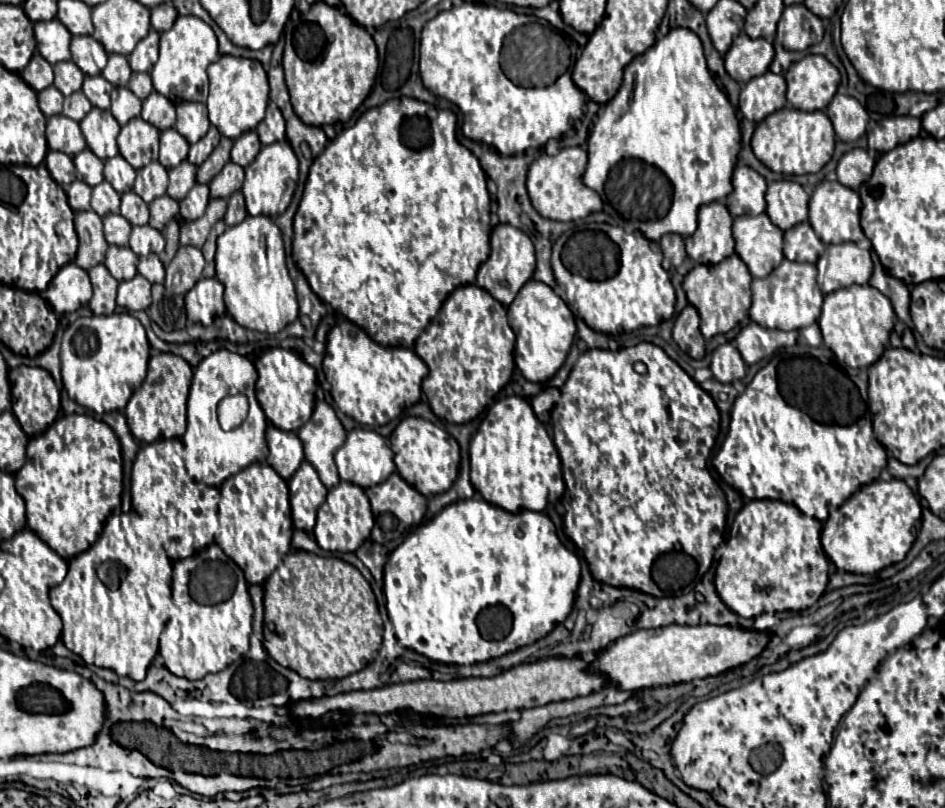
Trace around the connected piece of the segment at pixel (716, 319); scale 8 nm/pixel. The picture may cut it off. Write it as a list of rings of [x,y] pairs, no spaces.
[[[733,254],[725,258],[721,264],[701,264],[695,266],[683,282],[683,290],[687,292],[687,300],[697,308],[701,316],[701,334],[709,340],[715,334],[729,332],[735,328],[747,314],[747,308],[751,306],[751,274],[743,260]]]

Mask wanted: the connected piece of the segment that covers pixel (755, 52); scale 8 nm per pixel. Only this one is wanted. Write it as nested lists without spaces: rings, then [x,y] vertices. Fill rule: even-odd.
[[[739,34],[729,52],[725,54],[725,70],[727,74],[739,82],[745,84],[755,76],[761,76],[769,70],[769,64],[773,60],[773,46],[763,38],[749,38],[747,34]]]

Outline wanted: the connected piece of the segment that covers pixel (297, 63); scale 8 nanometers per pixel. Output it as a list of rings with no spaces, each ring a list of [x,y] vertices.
[[[313,4],[299,21],[288,19],[282,57],[285,83],[297,116],[311,126],[347,122],[372,91],[376,77],[377,48],[365,28],[327,4]]]

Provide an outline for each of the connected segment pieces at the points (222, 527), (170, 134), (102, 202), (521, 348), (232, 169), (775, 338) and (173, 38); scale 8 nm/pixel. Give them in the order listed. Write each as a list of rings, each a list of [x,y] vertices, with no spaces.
[[[251,464],[239,474],[227,478],[221,484],[219,492],[221,492],[219,532],[215,536],[215,544],[245,572],[249,584],[263,584],[291,548],[293,522],[291,522],[288,484],[269,464]]]
[[[163,130],[161,138],[159,138],[159,162],[163,168],[175,168],[177,164],[181,164],[187,158],[187,150],[189,144],[187,140],[175,130]]]
[[[101,182],[93,188],[93,196],[91,196],[91,208],[99,214],[117,214],[119,212],[119,194],[113,190],[113,186],[109,182]]]
[[[529,280],[507,308],[508,322],[516,336],[515,365],[531,382],[547,382],[565,362],[575,338],[575,318],[569,306],[539,280]]]
[[[229,162],[225,164],[225,168],[209,182],[209,190],[211,190],[211,198],[229,198],[233,192],[241,190],[243,186],[243,168]]]
[[[751,322],[737,334],[735,346],[747,365],[753,365],[763,358],[771,357],[780,348],[795,345],[797,338],[797,331],[767,330]]]
[[[179,16],[171,30],[161,34],[159,42],[159,60],[155,62],[151,74],[153,88],[171,100],[175,106],[181,102],[205,102],[207,100],[207,66],[219,60],[217,36],[201,18],[197,16]]]

